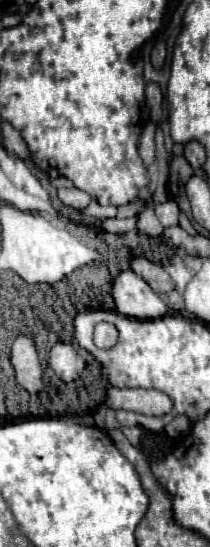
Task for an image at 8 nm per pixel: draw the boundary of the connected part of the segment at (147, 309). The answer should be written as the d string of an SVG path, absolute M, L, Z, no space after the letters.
M131 269L113 281L113 299L117 311L135 319L157 319L169 313L169 307L139 275Z

